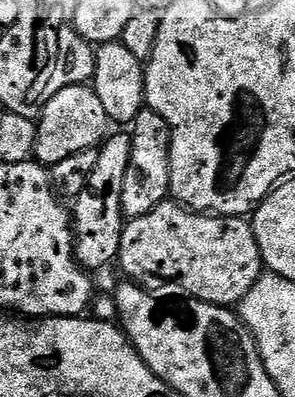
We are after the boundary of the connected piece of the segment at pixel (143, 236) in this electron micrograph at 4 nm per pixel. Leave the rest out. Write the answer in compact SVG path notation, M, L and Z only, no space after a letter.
M179 202L159 204L150 210L150 214L142 214L142 218L134 218L125 223L119 264L121 270L128 275L125 277L141 288L152 290L157 287L156 280L165 280L168 284L177 284L184 291L185 297L221 306L239 305L240 300L250 294L250 290L266 272L254 230L247 219L194 212Z

